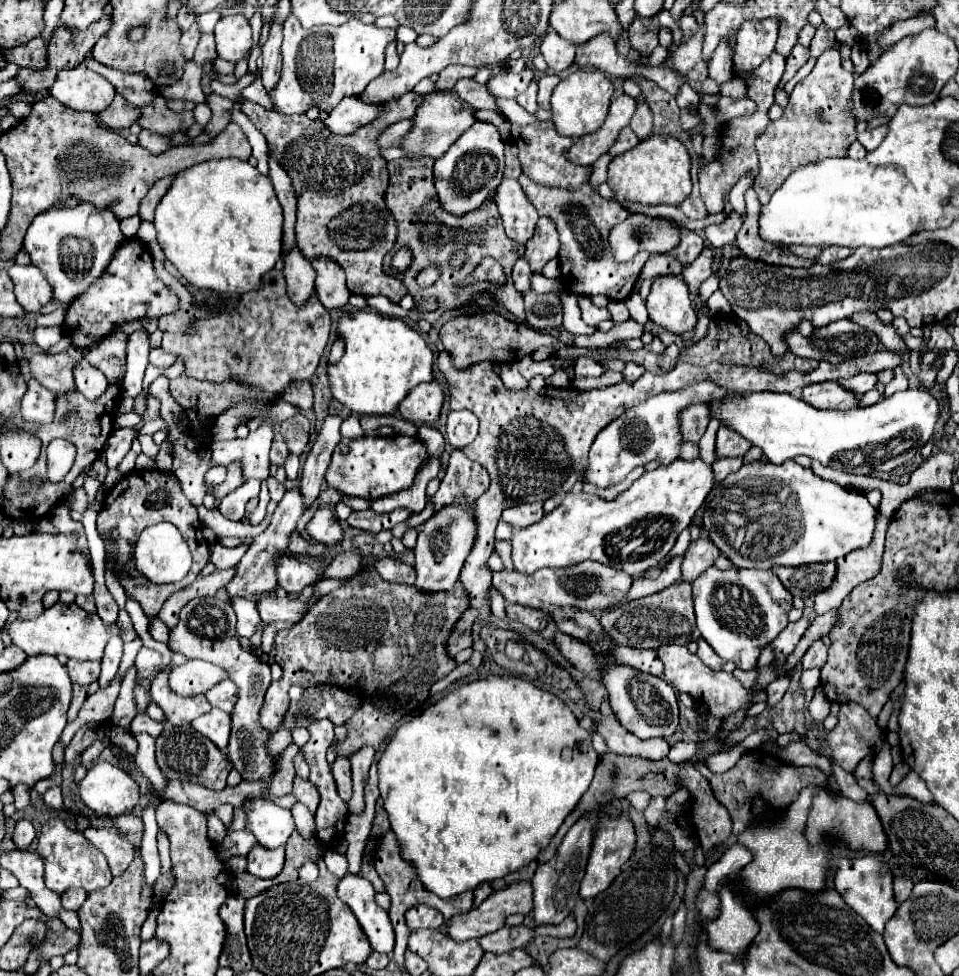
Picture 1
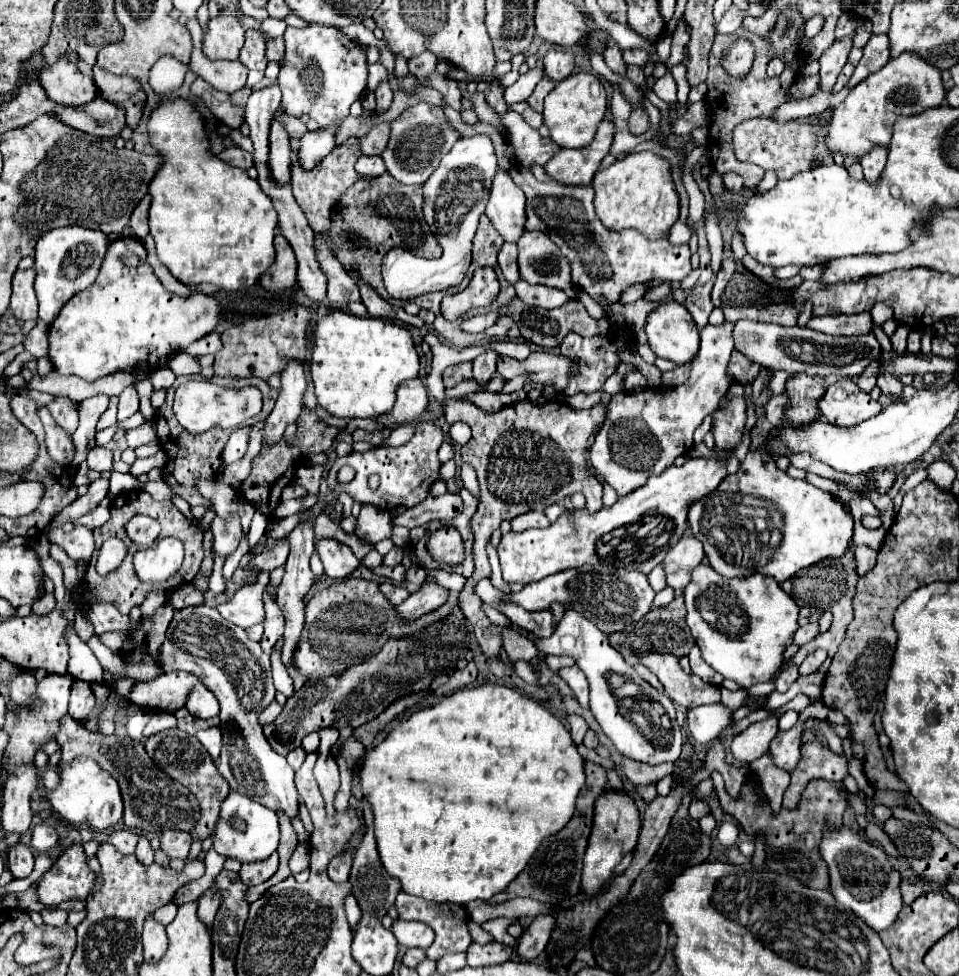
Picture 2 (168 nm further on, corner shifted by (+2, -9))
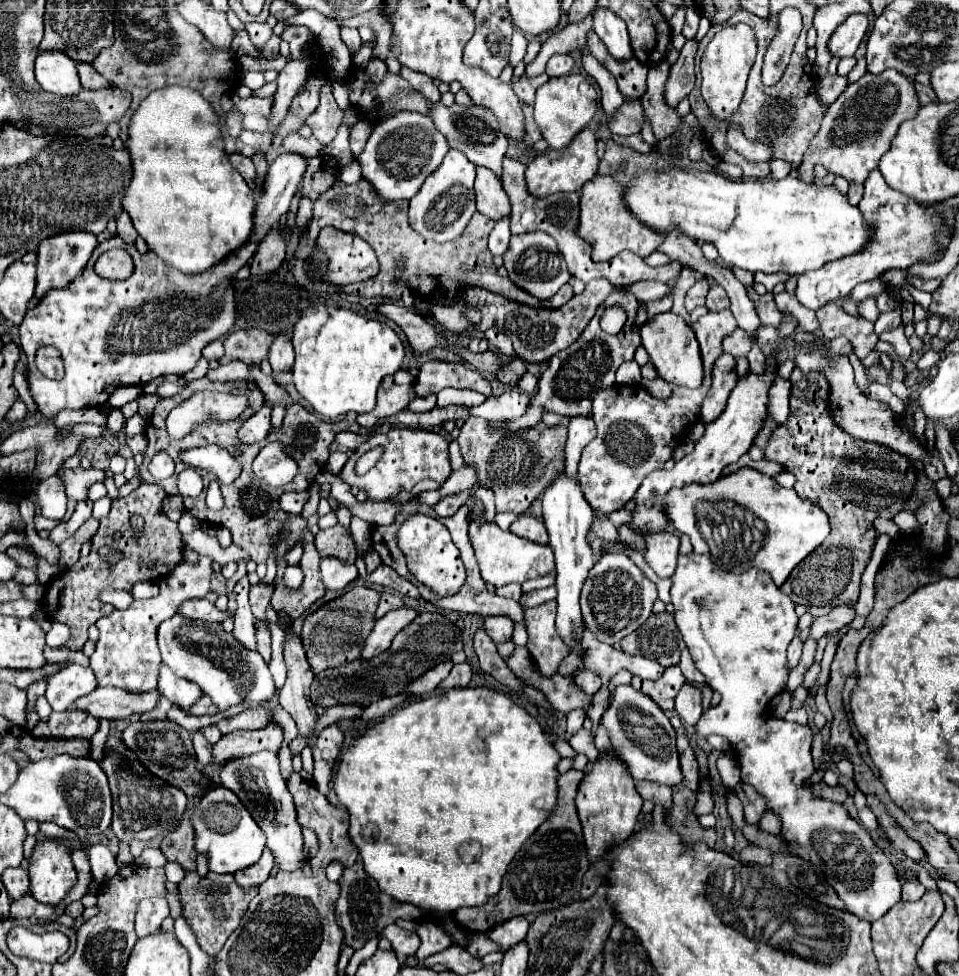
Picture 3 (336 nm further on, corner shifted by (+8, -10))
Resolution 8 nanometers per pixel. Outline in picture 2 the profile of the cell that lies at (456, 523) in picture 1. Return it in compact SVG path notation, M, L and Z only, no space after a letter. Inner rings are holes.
M426 581L426 583L422 583L422 587L418 591L414 591L396 609L406 621L412 621L412 619L418 619L418 617L438 609L440 605L444 605L448 601L448 595L450 595L450 591L446 587L442 587L434 581Z

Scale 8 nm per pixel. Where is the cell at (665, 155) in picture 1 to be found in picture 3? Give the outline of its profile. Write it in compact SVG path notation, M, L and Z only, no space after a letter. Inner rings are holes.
M594 176L584 184L580 194L580 224L576 234L584 238L592 246L592 260L610 260L622 250L632 250L634 254L646 258L664 242L662 234L644 228L644 224L636 222L632 214L628 214L624 206L624 186L616 186L610 176Z

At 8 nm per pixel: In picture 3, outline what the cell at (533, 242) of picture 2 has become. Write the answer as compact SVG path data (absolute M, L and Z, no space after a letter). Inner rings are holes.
M528 232L520 236L510 238L510 246L504 254L504 268L508 270L508 278L528 294L540 300L552 298L560 286L564 286L570 280L566 262L556 246L556 240L546 232Z

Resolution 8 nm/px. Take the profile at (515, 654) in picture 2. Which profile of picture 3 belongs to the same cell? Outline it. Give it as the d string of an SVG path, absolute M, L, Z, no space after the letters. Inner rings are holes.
M492 616L492 618L486 618L484 630L496 644L500 644L500 642L506 642L512 638L514 622L508 616Z

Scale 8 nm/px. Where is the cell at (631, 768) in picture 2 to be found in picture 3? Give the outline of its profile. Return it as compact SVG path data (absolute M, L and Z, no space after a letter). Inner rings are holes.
M636 782L636 790L644 800L662 806L666 812L672 810L672 790L668 786L660 786L656 782Z

